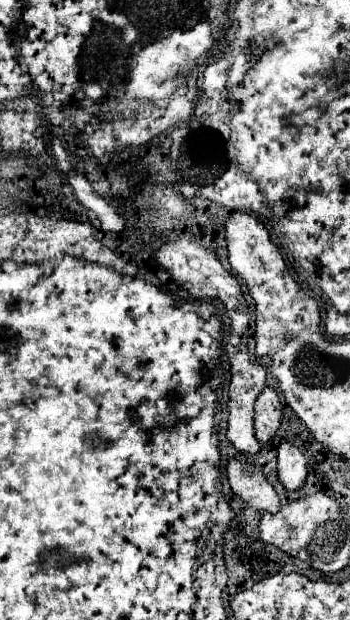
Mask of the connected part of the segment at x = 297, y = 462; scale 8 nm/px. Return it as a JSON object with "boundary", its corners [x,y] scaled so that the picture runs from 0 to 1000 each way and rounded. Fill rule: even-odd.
{"boundary":[[[803,713],[791,723],[797,735],[797,774],[820,790],[849,790],[866,784],[877,768],[877,742],[831,713]]]}

